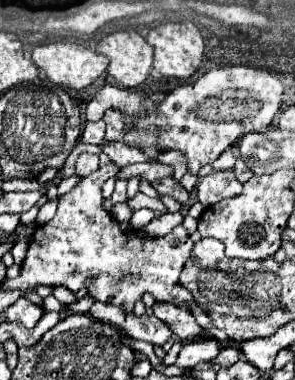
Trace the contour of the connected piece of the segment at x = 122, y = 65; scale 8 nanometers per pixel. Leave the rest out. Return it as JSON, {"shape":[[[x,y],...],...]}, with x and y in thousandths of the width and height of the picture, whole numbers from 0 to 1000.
{"shape":[[[451,76],[390,82],[349,97],[322,134],[369,150],[363,197],[424,234],[471,229],[512,187],[519,124]]]}

